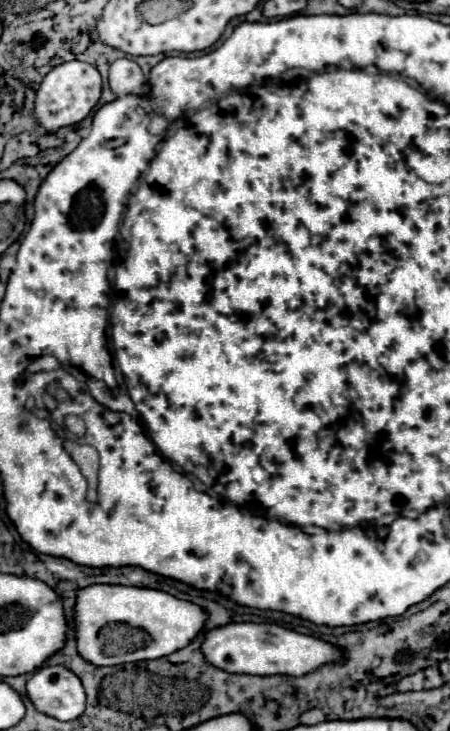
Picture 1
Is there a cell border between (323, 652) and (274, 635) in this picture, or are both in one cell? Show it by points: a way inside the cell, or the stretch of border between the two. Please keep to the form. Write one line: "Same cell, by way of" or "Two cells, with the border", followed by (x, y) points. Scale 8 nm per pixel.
Same cell, by way of (297, 647)

